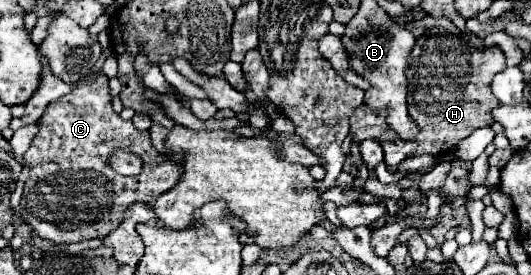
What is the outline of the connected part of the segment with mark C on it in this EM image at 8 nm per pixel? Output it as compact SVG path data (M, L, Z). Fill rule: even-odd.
M98 71L96 77L86 75L72 85L74 89L68 95L58 101L52 101L46 107L44 115L38 121L40 131L22 159L30 173L20 201L20 217L24 223L30 225L32 231L36 231L38 237L54 243L82 243L108 235L108 231L118 227L118 223L124 219L128 203L152 203L158 195L162 195L162 191L168 191L178 181L178 167L174 167L170 159L166 159L154 149L150 133L136 129L132 121L124 121L112 109L108 77L104 75L104 71ZM118 149L126 149L142 159L142 171L138 175L124 177L110 167L110 157Z

